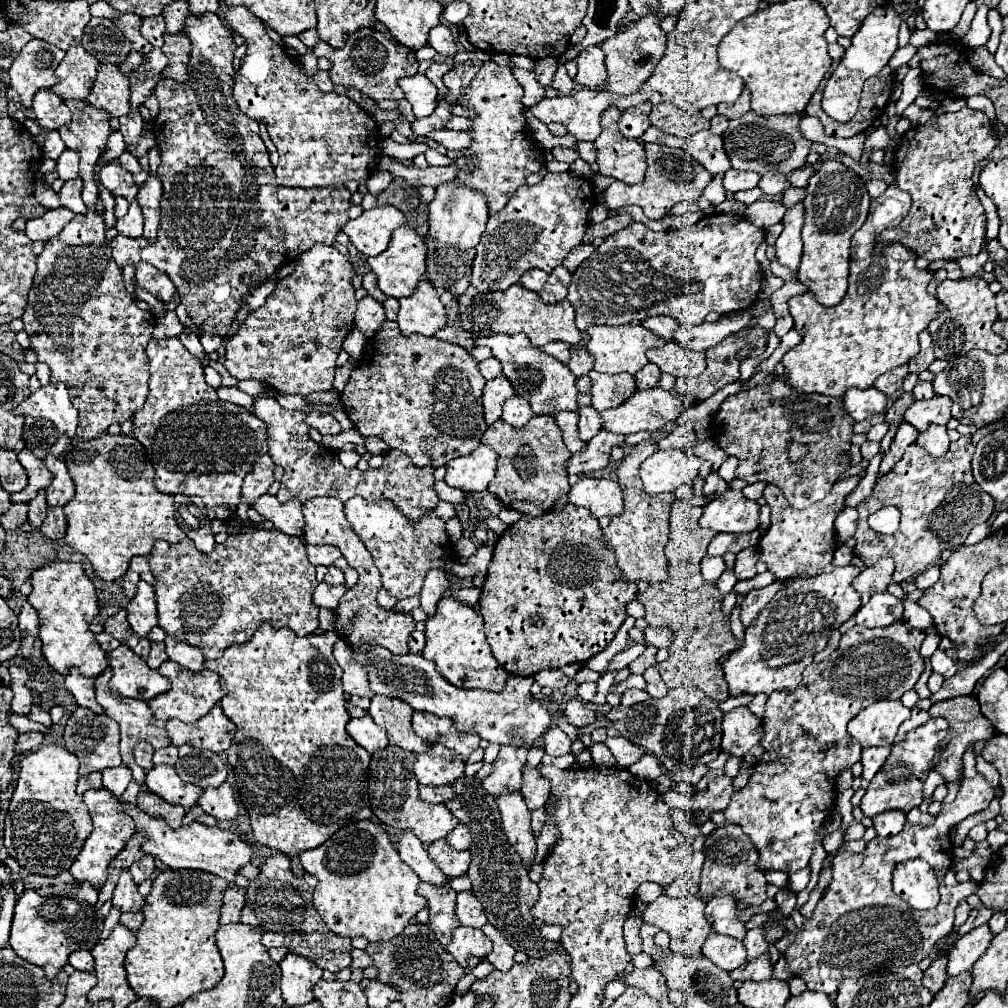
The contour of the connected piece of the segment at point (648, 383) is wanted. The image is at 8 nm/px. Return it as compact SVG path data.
M645 364L637 374L635 374L635 380L637 380L637 388L639 390L645 390L645 388L655 388L659 384L659 376L661 376L661 370L655 366L655 364Z

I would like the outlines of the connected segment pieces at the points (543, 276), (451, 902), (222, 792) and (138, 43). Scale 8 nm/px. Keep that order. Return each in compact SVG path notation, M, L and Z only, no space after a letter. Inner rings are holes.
M533 268L533 270L527 270L523 276L521 276L521 286L525 286L527 290L533 290L533 292L541 292L541 288L545 286L545 282L547 282L547 272L543 272L543 270L537 270L537 268Z
M421 882L419 884L419 894L425 896L429 904L429 924L437 938L441 940L443 946L449 944L451 932L459 926L455 918L455 896L457 892L449 888L449 884L431 884L431 882Z
M225 782L219 788L207 788L197 804L203 812L211 814L217 820L233 820L237 816L237 804L233 800L233 788Z
M113 10L113 12L115 12L113 22L121 28L125 38L133 44L133 48L141 54L151 52L153 46L139 34L139 28L143 24L143 16L137 16L137 14L131 14L131 12L119 12L119 10Z

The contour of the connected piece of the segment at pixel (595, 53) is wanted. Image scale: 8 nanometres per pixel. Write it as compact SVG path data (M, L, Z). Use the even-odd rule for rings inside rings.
M589 46L579 52L577 56L577 76L575 80L585 88L599 88L605 82L605 64L603 64L603 50L599 46Z

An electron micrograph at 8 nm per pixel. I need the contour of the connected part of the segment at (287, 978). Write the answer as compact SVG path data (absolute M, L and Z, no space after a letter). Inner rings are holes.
M287 954L281 966L281 992L287 1006L303 1006L313 1000L313 986L321 980L321 968L309 958Z

